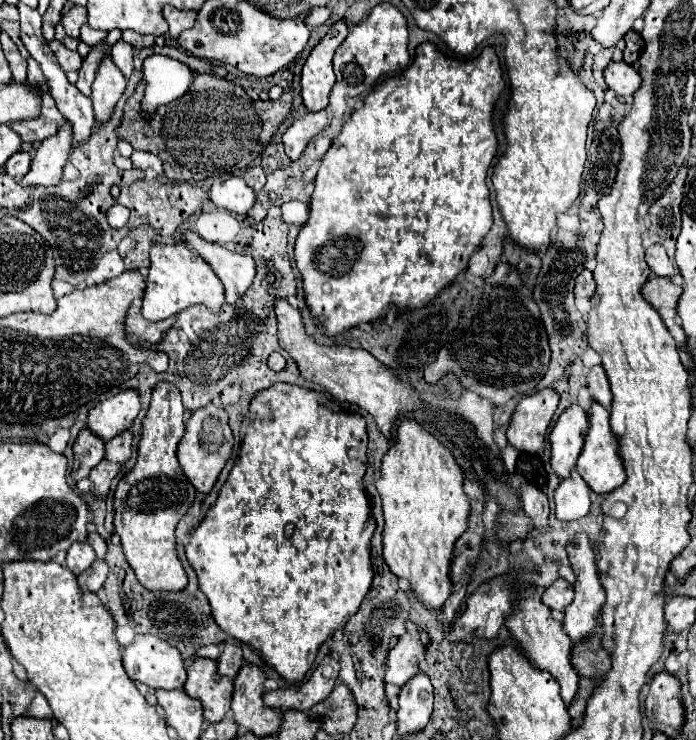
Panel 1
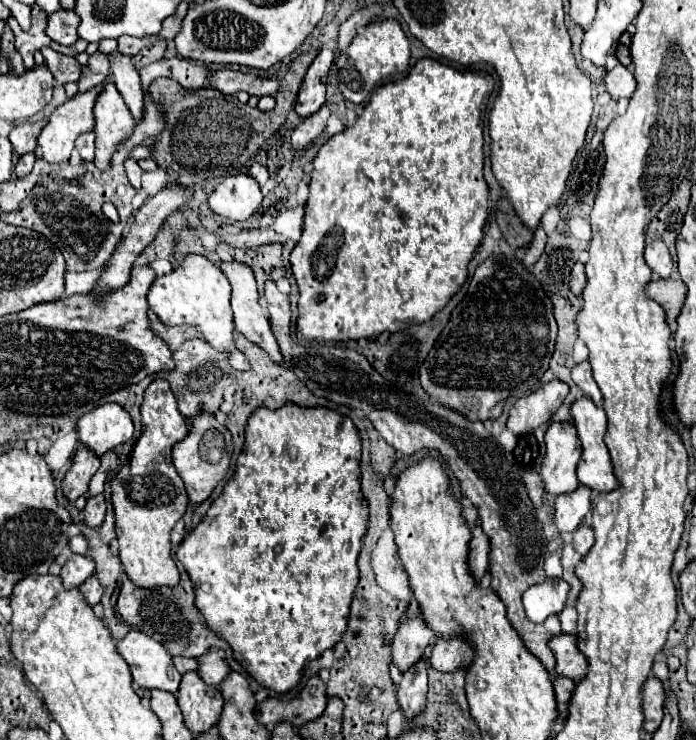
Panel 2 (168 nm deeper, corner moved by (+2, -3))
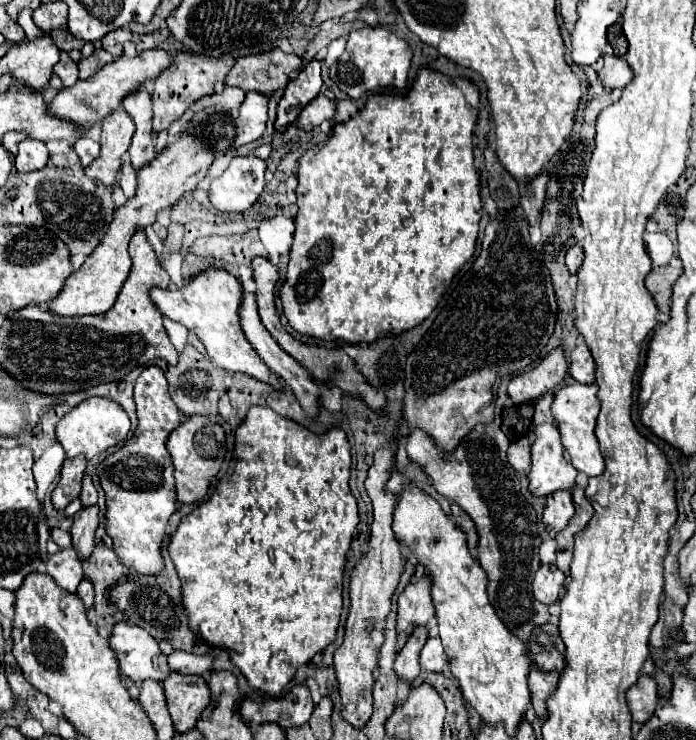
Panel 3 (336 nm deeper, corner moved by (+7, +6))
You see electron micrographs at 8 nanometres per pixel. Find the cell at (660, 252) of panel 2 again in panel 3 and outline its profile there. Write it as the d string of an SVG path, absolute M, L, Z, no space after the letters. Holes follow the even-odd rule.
M645 232L645 246L647 246L647 252L653 260L653 266L665 266L671 262L675 250L673 250L673 244L669 240L667 234L663 232Z

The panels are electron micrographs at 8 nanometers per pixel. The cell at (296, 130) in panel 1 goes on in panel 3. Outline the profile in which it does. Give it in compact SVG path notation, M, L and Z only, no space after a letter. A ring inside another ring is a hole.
M319 94L317 98L313 98L301 112L297 126L305 132L311 132L313 128L317 128L321 122L325 120L335 120L335 112L337 112L337 102L327 98L325 94Z

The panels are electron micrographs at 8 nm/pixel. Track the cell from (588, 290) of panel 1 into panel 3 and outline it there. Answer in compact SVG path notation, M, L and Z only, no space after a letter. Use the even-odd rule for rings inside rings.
M575 244L567 250L567 268L569 268L569 272L575 274L579 270L581 262L583 262L583 248L579 244Z

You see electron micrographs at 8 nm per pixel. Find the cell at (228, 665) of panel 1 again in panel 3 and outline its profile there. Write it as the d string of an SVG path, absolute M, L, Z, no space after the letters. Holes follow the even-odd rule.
M173 650L167 656L167 664L171 672L179 672L179 674L207 674L213 658L211 656L195 656L189 652L181 652L181 650Z

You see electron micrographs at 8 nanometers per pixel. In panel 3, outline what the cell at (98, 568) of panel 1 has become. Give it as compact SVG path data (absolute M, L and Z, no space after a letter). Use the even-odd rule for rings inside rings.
M87 578L79 584L79 588L77 588L77 596L83 600L83 604L85 604L87 610L93 606L93 584L91 584Z

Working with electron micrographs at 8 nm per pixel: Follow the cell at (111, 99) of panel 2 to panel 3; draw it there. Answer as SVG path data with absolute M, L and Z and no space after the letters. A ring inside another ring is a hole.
M115 110L105 116L101 122L101 154L89 168L85 168L85 174L111 188L121 170L121 158L131 144L133 132L135 124L125 110Z

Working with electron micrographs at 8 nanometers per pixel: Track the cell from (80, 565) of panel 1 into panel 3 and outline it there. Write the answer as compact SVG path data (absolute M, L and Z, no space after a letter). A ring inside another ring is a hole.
M73 548L67 550L59 550L53 556L47 556L45 560L47 566L47 574L67 592L75 592L79 582L83 580L83 568L81 568L81 560L77 556L77 552L73 552Z

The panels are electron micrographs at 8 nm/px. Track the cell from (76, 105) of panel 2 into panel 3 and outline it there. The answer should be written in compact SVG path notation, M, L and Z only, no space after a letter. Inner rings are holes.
M145 50L141 54L137 54L135 58L127 58L121 56L115 62L103 66L97 74L93 74L87 80L77 80L77 84L73 84L71 88L63 88L57 92L57 96L51 100L51 112L57 118L63 120L71 120L75 124L79 124L81 128L91 128L97 122L101 122L109 112L115 112L121 108L121 100L133 92L137 92L145 80L155 80L163 68L169 68L173 64L173 56L167 50Z

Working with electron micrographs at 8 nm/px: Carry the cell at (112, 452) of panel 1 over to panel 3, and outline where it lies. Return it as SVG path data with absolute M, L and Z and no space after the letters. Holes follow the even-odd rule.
M89 476L83 478L83 490L81 490L81 504L87 508L87 506L95 506L97 504L97 490L91 482Z

